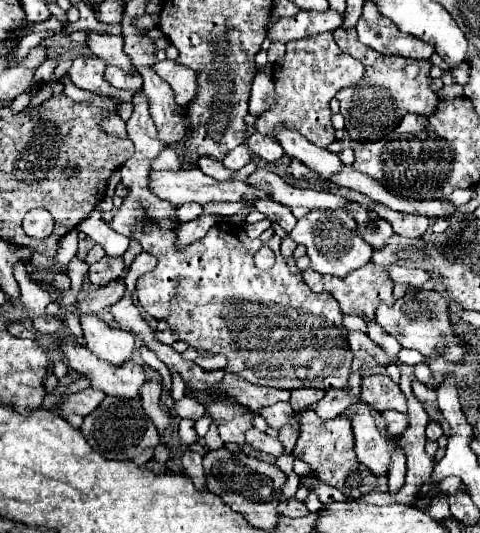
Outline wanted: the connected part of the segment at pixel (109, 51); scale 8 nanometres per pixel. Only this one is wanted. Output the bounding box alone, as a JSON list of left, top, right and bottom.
[87,32,135,70]

